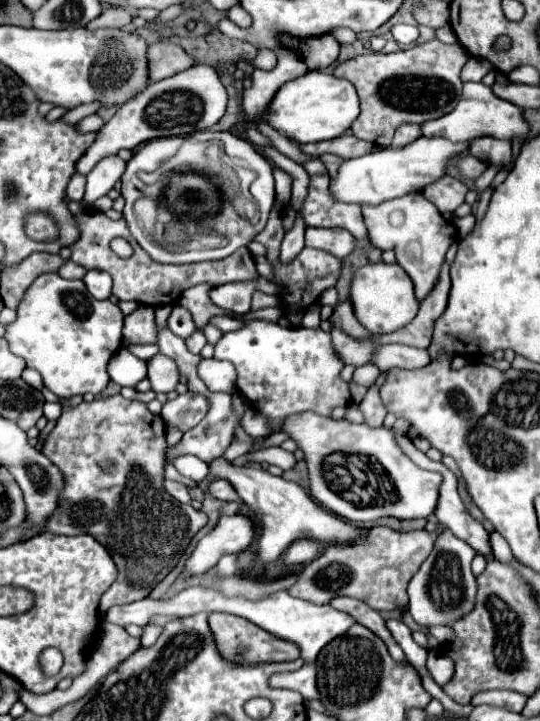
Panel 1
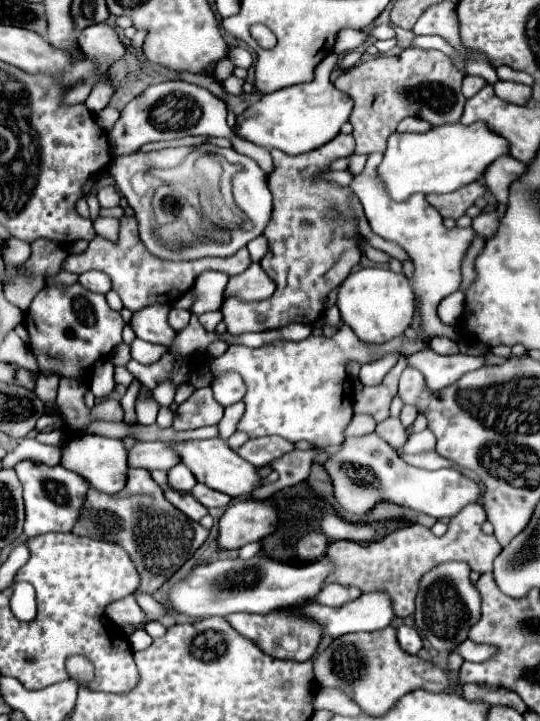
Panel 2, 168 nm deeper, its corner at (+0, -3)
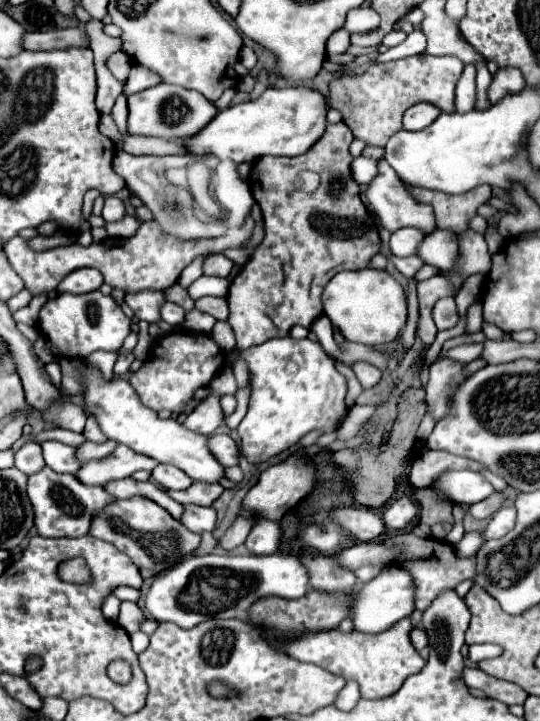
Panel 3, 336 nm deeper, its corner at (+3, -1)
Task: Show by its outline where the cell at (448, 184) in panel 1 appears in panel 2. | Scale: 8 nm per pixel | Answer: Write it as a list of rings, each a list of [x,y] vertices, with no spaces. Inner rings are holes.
[[[473,182],[473,184],[467,184],[463,188],[459,188],[457,192],[451,192],[451,194],[429,194],[427,196],[427,202],[439,210],[439,214],[443,218],[461,218],[469,206],[475,204],[477,198],[481,198],[485,194],[485,184],[481,182]]]

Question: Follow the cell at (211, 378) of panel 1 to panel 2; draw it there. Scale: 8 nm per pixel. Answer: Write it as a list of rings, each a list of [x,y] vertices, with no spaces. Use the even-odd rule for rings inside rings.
[[[225,372],[221,376],[215,376],[211,382],[215,398],[221,402],[221,406],[231,406],[245,396],[245,384],[237,372]]]

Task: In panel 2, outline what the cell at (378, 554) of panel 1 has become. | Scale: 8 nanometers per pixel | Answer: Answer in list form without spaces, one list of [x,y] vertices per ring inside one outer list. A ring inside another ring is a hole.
[[[477,502],[465,506],[457,516],[453,516],[447,534],[441,538],[437,538],[429,528],[421,524],[411,524],[405,528],[397,528],[383,540],[371,544],[357,544],[351,540],[333,542],[329,544],[327,558],[335,562],[337,570],[327,578],[327,582],[357,586],[361,592],[383,590],[391,596],[393,610],[399,618],[411,616],[415,612],[415,596],[419,580],[425,572],[433,570],[437,564],[443,564],[447,560],[461,560],[467,562],[469,568],[479,574],[493,570],[493,560],[501,552],[501,546],[493,536],[485,536],[481,532],[481,524],[485,520],[487,520],[485,508]]]

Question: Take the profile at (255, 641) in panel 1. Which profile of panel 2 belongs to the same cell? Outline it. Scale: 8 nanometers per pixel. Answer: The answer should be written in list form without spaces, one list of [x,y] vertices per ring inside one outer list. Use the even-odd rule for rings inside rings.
[[[275,610],[265,616],[261,614],[231,614],[227,622],[241,632],[245,638],[253,640],[265,654],[281,660],[295,660],[305,662],[309,660],[319,642],[321,642],[321,628],[317,624],[309,624],[309,620],[301,620],[301,616],[293,616],[293,610]]]

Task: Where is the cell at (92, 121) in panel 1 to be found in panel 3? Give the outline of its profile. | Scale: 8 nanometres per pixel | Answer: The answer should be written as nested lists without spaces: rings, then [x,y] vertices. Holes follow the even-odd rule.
[[[124,94],[116,100],[116,104],[112,108],[112,118],[114,118],[116,126],[124,132],[126,130],[126,118],[128,118],[128,106],[126,106],[126,96]]]

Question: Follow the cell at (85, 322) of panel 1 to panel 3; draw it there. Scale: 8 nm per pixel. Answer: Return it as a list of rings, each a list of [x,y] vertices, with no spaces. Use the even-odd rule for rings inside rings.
[[[100,290],[88,294],[62,292],[42,306],[38,328],[62,356],[86,358],[96,350],[116,352],[130,334],[130,320],[124,316],[122,308],[112,300],[112,296],[104,296]]]

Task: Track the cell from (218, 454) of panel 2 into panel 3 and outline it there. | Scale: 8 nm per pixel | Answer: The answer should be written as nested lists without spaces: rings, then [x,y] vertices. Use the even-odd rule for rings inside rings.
[[[86,364],[84,378],[86,378],[84,396],[86,396],[88,410],[90,410],[90,414],[94,414],[98,418],[102,432],[110,440],[126,444],[134,452],[146,454],[146,456],[150,456],[150,458],[154,458],[162,464],[172,464],[172,466],[184,470],[196,482],[212,484],[212,482],[220,482],[224,478],[224,466],[210,452],[206,436],[192,432],[192,430],[186,430],[174,418],[168,418],[168,420],[158,418],[158,414],[154,410],[146,408],[138,400],[134,388],[118,376],[114,376],[110,382],[106,382],[106,380],[102,380],[100,372],[94,366]]]

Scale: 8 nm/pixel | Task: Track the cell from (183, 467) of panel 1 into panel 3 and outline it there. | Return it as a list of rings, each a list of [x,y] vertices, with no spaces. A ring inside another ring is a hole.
[[[158,464],[152,470],[152,478],[164,490],[182,490],[182,488],[188,488],[192,484],[192,480],[190,480],[188,474],[184,474],[182,470],[178,470],[176,466],[170,466],[170,464]]]

